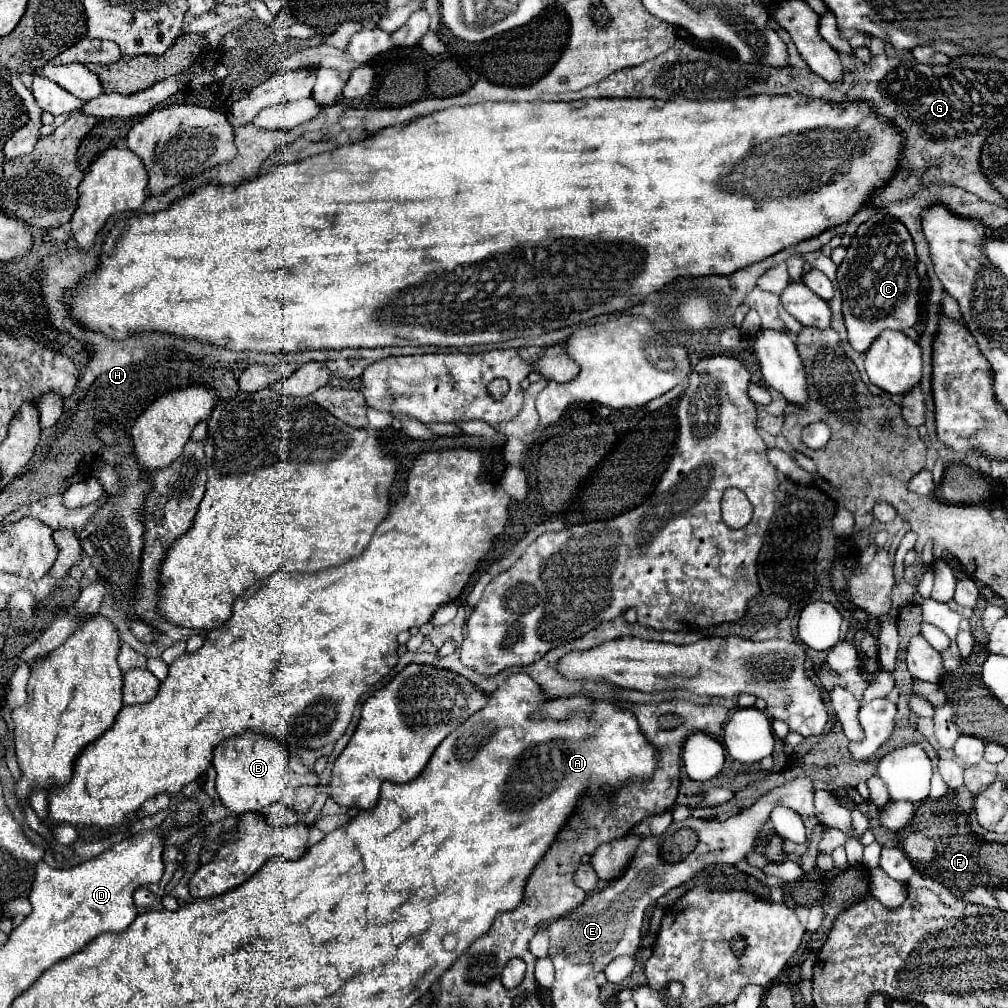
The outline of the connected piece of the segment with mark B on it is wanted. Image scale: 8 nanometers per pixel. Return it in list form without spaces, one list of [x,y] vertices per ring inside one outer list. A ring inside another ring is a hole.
[[[239,734],[221,742],[215,748],[213,766],[217,770],[217,794],[231,812],[245,814],[257,812],[271,806],[273,802],[281,802],[287,786],[289,766],[287,766],[287,750],[275,738],[267,738],[265,734]]]

